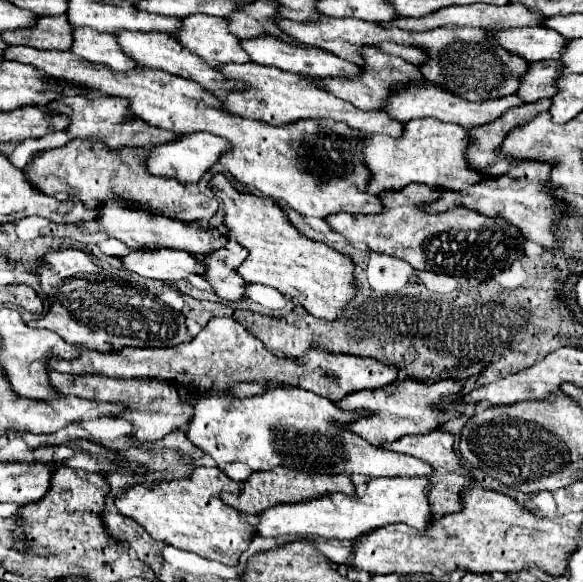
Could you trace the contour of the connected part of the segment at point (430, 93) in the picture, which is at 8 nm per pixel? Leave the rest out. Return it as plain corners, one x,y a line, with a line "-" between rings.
420,82
420,86
404,86
388,98
388,106
382,106
380,110
386,112
390,118
396,118
398,122
408,122
412,118
436,118
440,122
454,122
464,128
468,126
480,126
486,122
492,122
498,118
502,112
506,112
512,106
522,104
518,96
504,96
504,98
494,98
488,102
468,102
466,98
456,98
456,94
450,94
450,90
440,90
440,86
432,86
430,82

